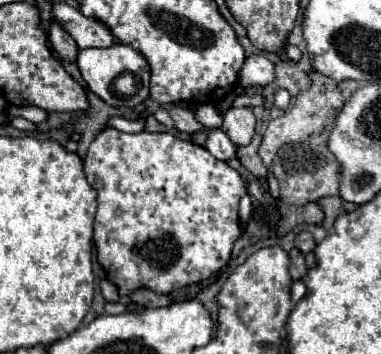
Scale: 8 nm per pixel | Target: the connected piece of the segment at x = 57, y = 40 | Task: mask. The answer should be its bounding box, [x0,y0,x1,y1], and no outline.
[49,23,79,63]

